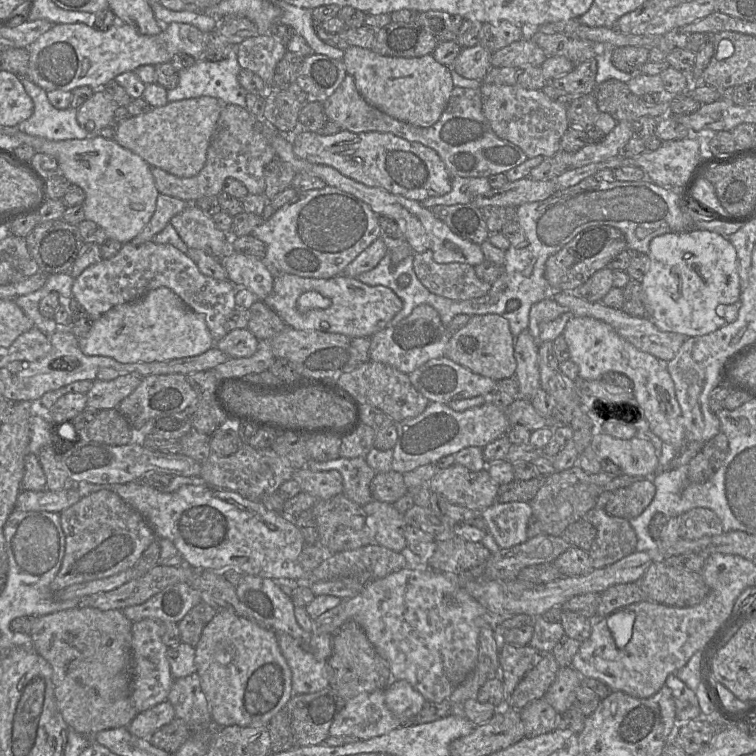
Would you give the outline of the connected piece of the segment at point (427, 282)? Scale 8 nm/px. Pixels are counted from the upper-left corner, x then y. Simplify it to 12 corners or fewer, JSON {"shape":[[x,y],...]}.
{"shape":[[414,254],[426,289],[450,300],[476,299],[491,288],[473,266],[439,264]]}

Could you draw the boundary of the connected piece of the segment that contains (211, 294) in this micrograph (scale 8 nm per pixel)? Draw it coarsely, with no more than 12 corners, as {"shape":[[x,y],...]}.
{"shape":[[125,243],[72,293],[95,321],[160,287],[228,333],[237,287],[170,244]]}

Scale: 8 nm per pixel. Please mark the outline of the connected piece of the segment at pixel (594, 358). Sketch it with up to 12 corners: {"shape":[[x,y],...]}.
{"shape":[[573,316],[562,333],[580,380],[627,376],[650,431],[679,451],[674,382],[610,325]]}

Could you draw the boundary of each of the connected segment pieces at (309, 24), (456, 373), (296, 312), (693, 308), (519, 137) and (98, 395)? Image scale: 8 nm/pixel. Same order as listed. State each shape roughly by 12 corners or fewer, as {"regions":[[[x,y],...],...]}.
{"regions":[[[281,1],[280,23],[302,36],[313,53],[343,61],[343,50],[317,36],[312,10]],[[446,356],[410,374],[430,402],[483,396],[497,381]],[[274,273],[263,300],[287,327],[372,337],[402,301],[342,274]],[[703,229],[650,241],[646,316],[687,337],[727,322],[737,252]],[[483,83],[495,134],[528,159],[560,150],[567,104],[542,90]],[[137,373],[95,379],[86,408],[116,408],[140,384]]]}

